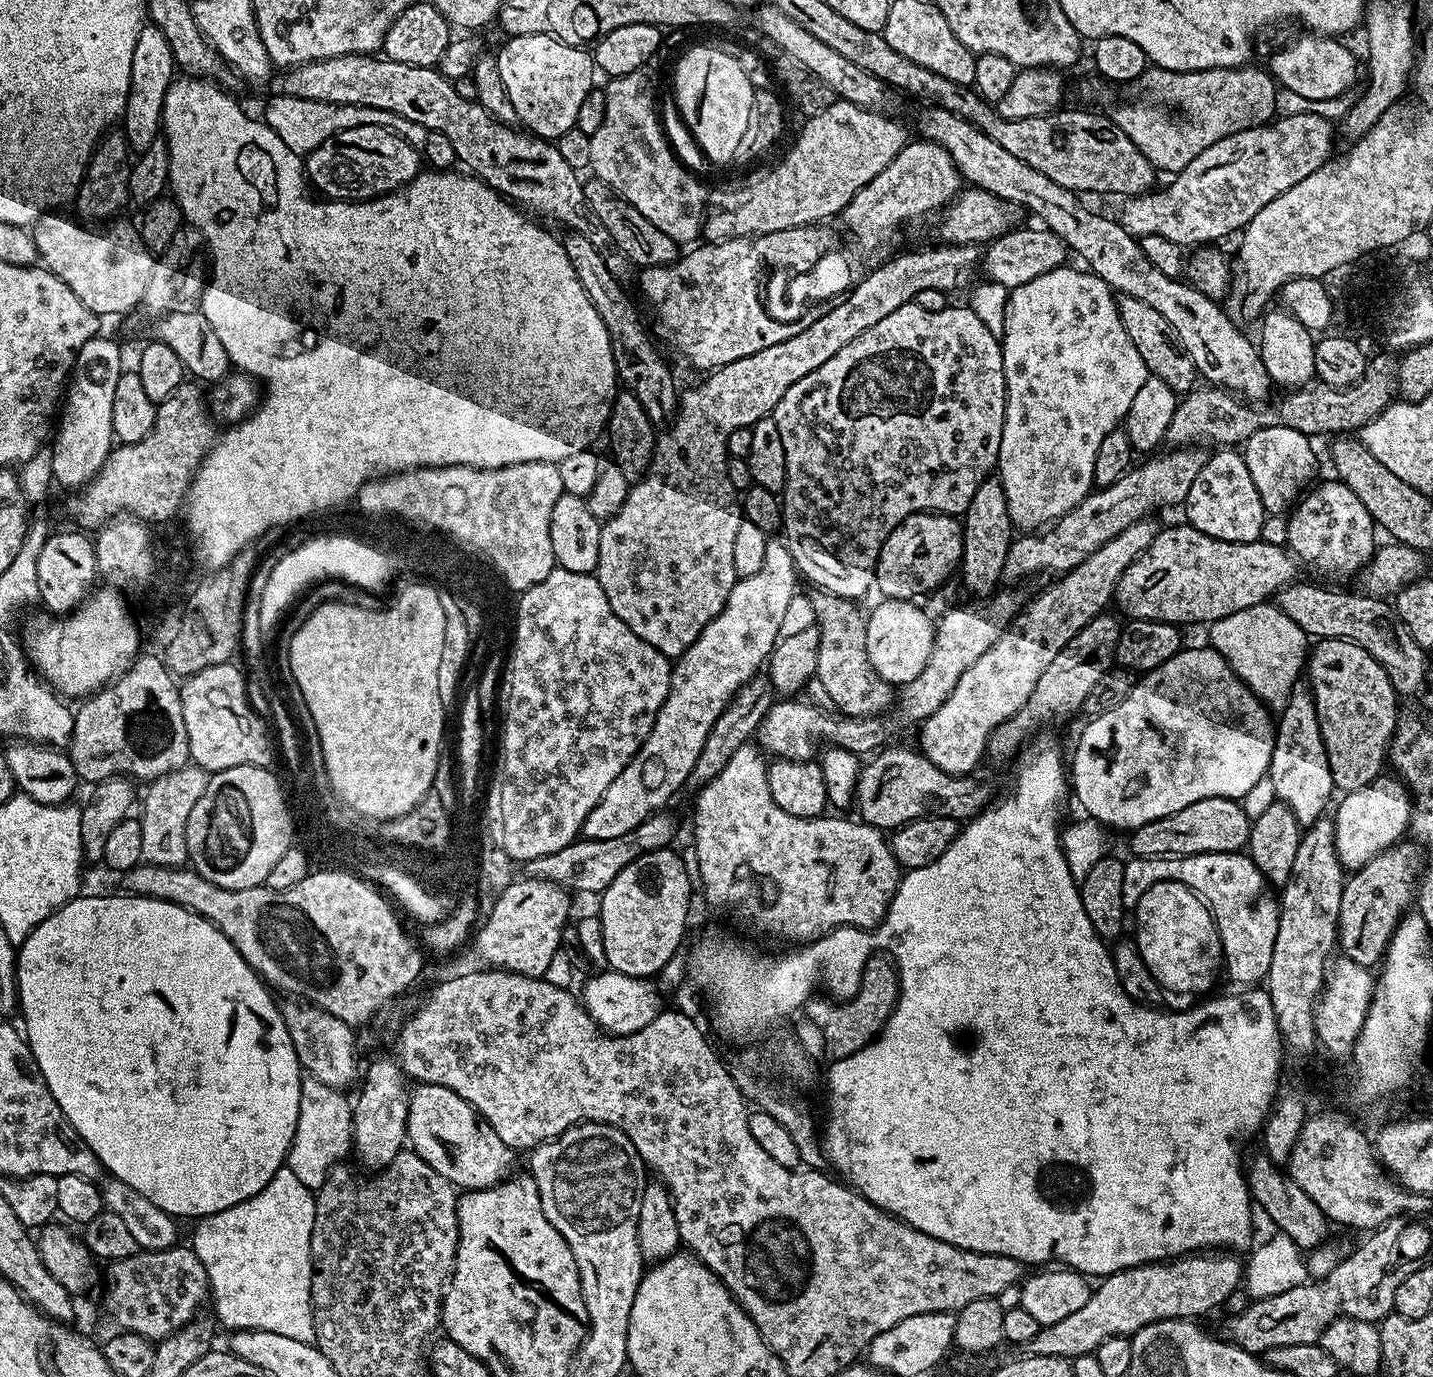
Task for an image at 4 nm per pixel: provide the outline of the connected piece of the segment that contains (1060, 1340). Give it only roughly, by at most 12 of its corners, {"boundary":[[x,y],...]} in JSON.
{"boundary":[[1232,1254],[1105,1276],[1041,1327],[1033,1353],[1075,1358],[1159,1320],[1200,1318],[1242,1284]]}

